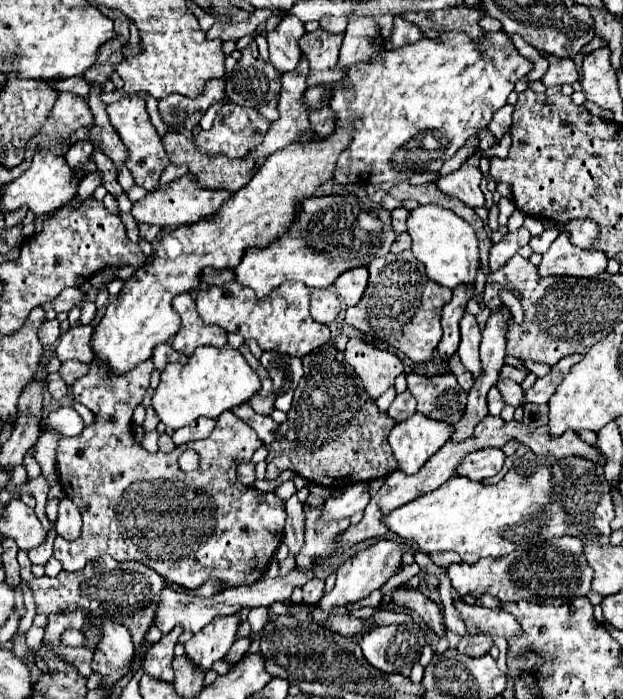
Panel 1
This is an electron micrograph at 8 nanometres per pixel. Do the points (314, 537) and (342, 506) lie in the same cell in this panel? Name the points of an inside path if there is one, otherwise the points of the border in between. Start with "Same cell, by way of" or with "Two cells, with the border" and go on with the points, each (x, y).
Two cells, with the border (322, 507), (322, 516), (320, 516), (320, 518), (324, 522), (349, 518)

